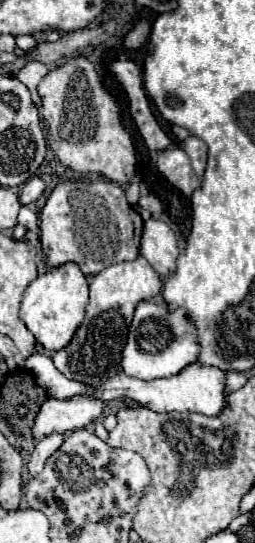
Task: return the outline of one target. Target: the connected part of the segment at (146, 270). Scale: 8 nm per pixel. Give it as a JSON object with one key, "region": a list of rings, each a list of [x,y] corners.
{"region":[[[139,255],[135,261],[117,263],[101,273],[97,273],[89,283],[89,305],[85,311],[85,321],[69,341],[69,345],[61,351],[55,351],[53,363],[55,367],[73,381],[87,383],[97,387],[97,383],[105,383],[113,375],[121,373],[121,351],[125,347],[125,335],[129,323],[133,319],[135,305],[139,301],[151,299],[161,291],[163,283],[159,275],[151,269],[151,265]]]}

